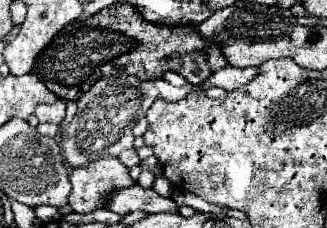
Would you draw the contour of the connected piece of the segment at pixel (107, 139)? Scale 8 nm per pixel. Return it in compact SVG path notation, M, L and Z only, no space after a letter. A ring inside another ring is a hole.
M117 76L117 78L99 78L93 88L77 102L79 110L67 130L61 136L61 152L63 160L71 168L81 168L89 162L101 160L101 158L119 158L123 150L133 148L133 132L131 126L139 116L145 116L151 104L159 100L167 102L179 102L195 92L193 84L185 84L183 88L171 86L167 80L139 80L129 76Z

